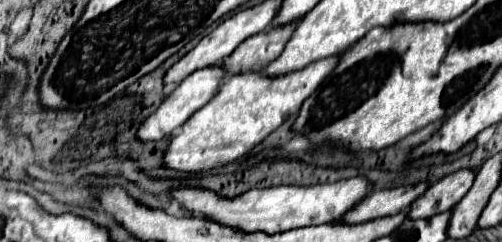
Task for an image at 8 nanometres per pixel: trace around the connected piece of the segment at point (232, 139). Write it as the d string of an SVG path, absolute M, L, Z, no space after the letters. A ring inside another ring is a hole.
M334 55L334 59L320 59L318 63L310 63L310 67L304 67L302 71L294 71L294 75L282 75L282 79L266 79L264 69L230 75L222 85L222 91L218 91L214 99L210 99L176 131L166 149L164 165L182 173L200 173L222 167L250 153L290 115L300 111L304 99L320 87L322 79L326 79L330 71L334 71L338 59L340 55Z

